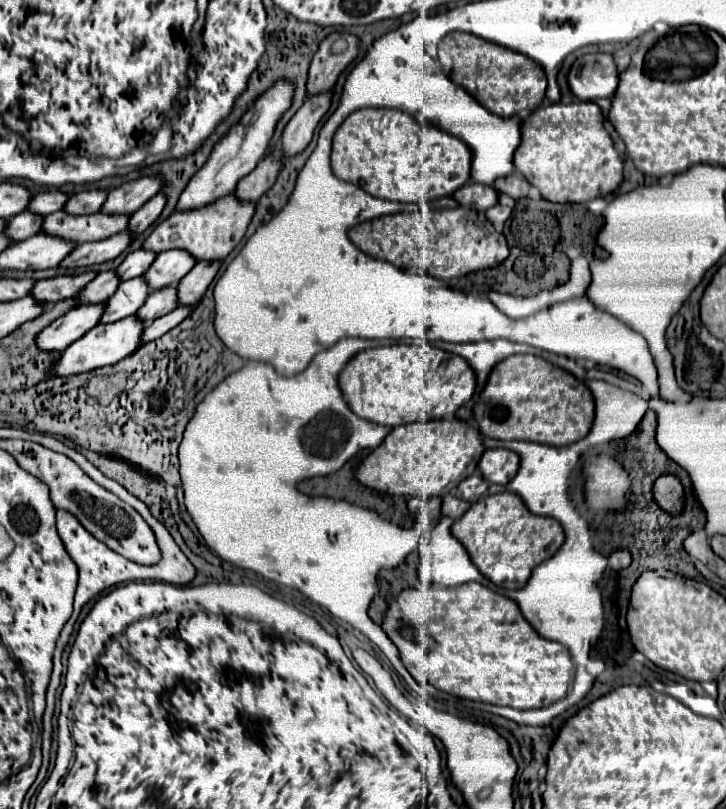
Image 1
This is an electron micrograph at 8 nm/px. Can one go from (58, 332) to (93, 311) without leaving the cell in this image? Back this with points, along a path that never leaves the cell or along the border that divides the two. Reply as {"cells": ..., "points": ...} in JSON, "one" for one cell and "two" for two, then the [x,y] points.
{"cells":"one","points":[[75,321]]}

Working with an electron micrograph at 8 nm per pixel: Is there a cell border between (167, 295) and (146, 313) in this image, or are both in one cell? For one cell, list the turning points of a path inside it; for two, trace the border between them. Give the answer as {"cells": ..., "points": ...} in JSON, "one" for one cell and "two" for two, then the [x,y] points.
{"cells":"one","points":[[157,302]]}

